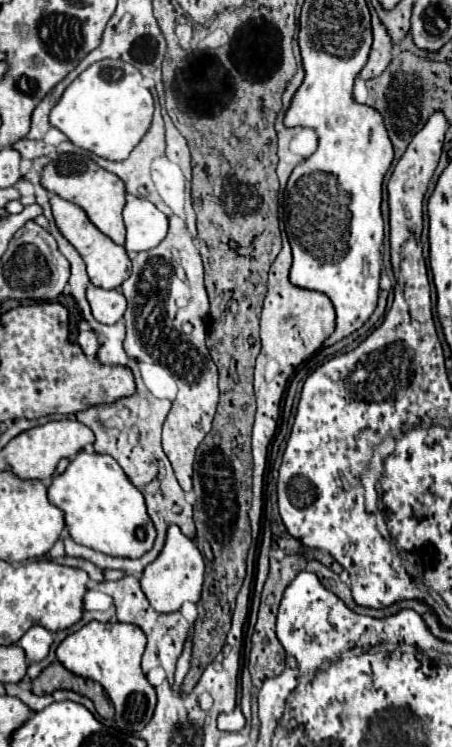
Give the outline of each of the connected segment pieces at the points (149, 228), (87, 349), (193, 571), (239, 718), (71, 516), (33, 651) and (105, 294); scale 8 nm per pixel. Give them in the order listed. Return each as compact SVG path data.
M129 197L123 207L125 221L125 249L127 253L147 251L157 247L167 235L167 217L151 201Z
M91 329L79 331L77 343L79 343L79 347L83 349L83 353L85 353L89 359L95 359L95 353L97 353L97 349L99 349L99 343L97 343L97 335L95 335Z
M169 525L165 545L157 559L149 563L141 575L141 589L147 595L149 603L163 613L179 611L185 601L197 603L201 597L201 585L203 585L203 555L199 553L193 539L185 537L177 525Z
M237 707L233 713L221 713L217 719L217 727L221 731L241 731L245 727L245 717Z
M79 453L69 467L61 473L55 475L51 485L47 487L47 497L49 501L59 507L65 513L65 525L71 535L71 539L79 545L91 547L95 551L101 551L111 557L141 557L147 553L155 541L155 527L147 515L145 499L139 493L139 489L127 479L119 463L111 455L101 455L101 453Z
M33 625L31 629L25 631L25 635L13 643L13 645L19 645L23 651L25 651L25 657L27 657L27 663L37 663L41 659L47 657L49 653L49 647L53 643L53 637L51 633L41 627L41 625Z
M89 285L85 297L87 297L89 305L91 305L93 317L99 323L113 325L119 319L123 319L123 313L125 313L127 303L125 303L125 297L119 291L115 291L115 289L113 291L107 291L107 289Z

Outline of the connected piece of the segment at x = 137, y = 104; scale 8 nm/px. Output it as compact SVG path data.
M103 59L99 63L93 63L87 67L61 95L57 105L49 113L49 123L67 135L67 139L85 149L95 153L97 157L109 159L109 161L123 161L129 157L133 147L141 141L141 137L147 133L153 117L153 97L147 87L143 87L143 75L133 65L119 61L119 59Z

